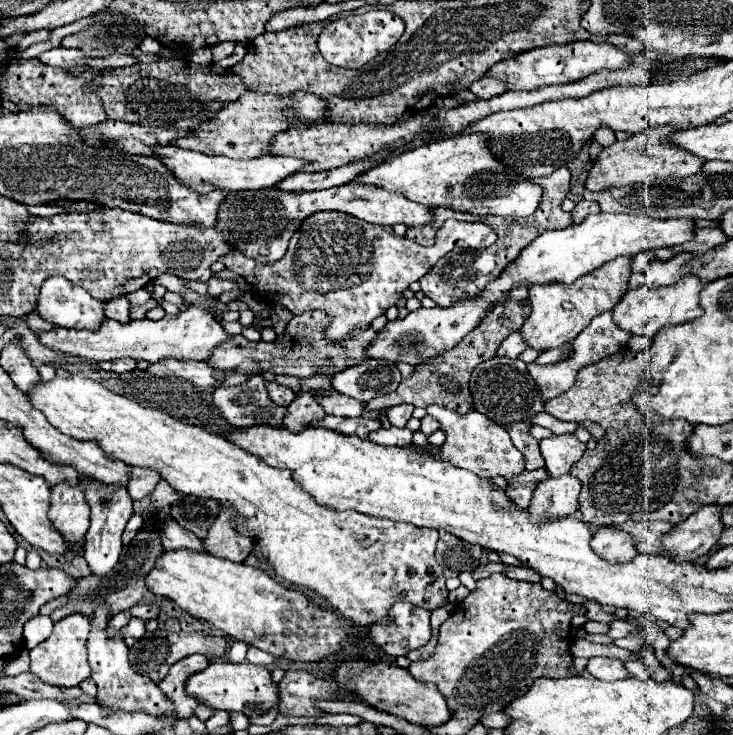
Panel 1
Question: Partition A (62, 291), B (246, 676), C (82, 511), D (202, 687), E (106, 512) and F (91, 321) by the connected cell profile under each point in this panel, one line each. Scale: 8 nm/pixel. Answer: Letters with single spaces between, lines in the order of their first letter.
A F
B D
C
E

